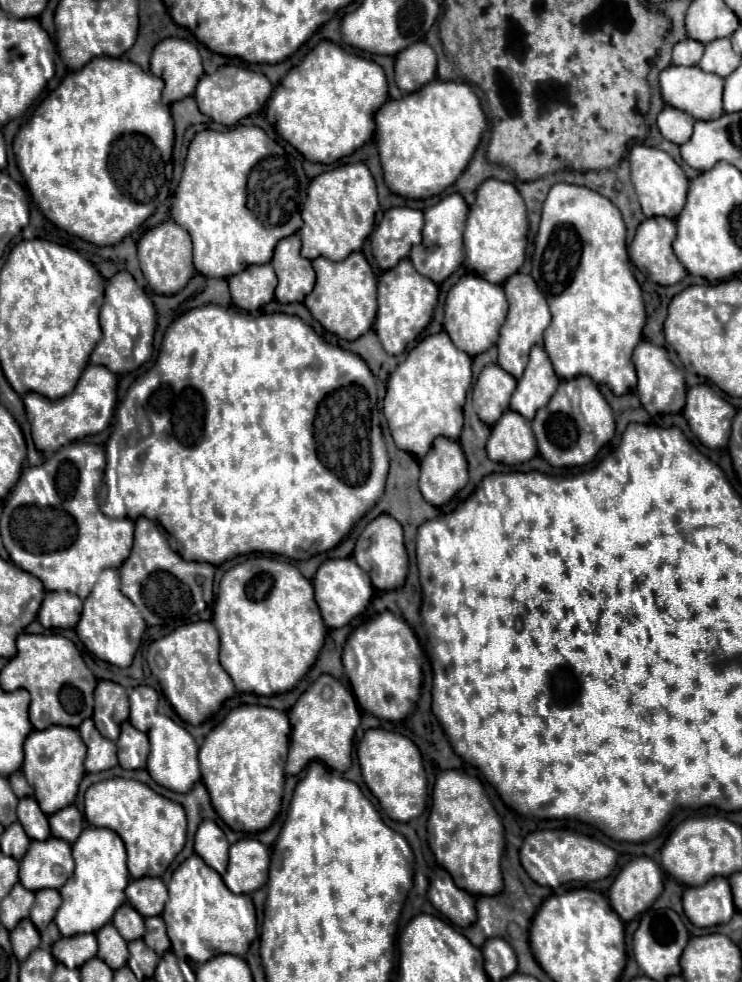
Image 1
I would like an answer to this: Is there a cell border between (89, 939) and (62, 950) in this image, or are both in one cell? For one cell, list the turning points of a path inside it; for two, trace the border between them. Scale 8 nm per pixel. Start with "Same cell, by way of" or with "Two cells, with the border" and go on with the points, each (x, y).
Same cell, by way of (74, 942)

